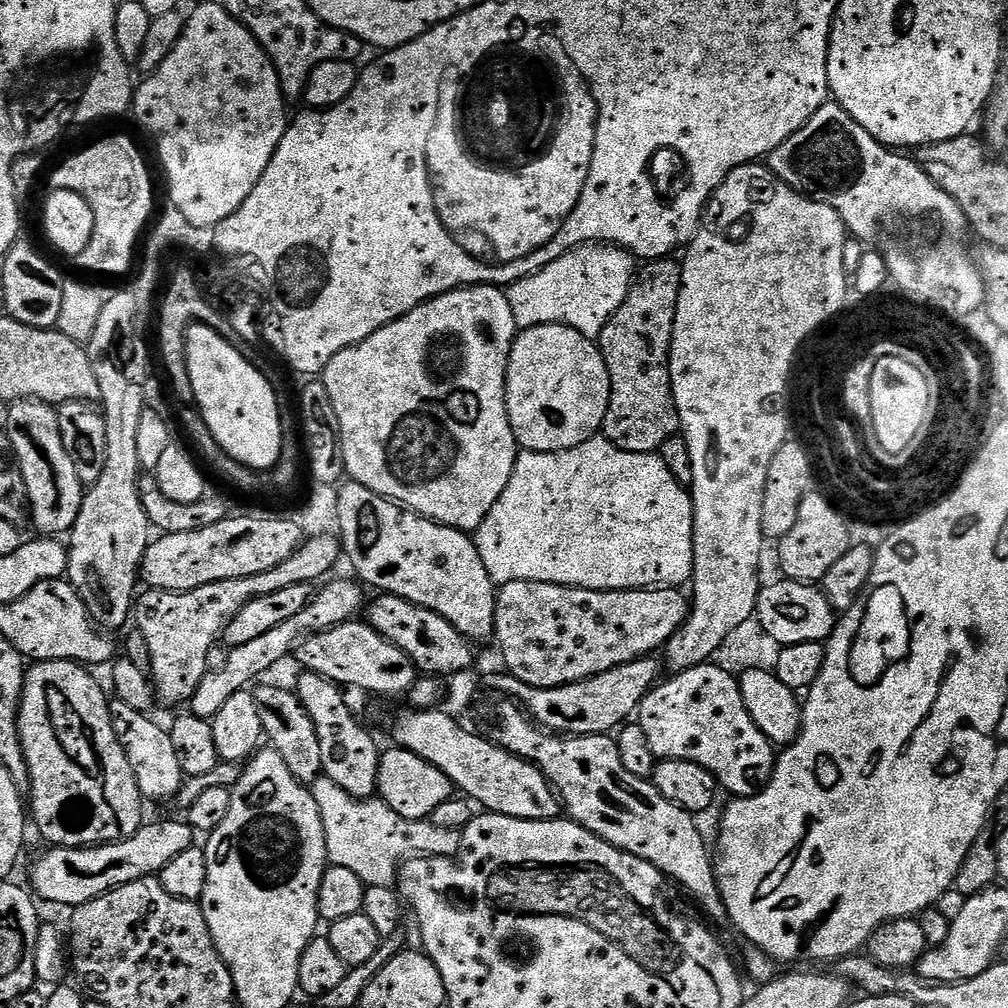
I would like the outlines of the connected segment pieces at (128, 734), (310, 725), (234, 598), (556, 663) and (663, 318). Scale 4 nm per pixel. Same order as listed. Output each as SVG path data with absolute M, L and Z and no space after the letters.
M113 699L108 709L112 715L114 734L118 734L118 742L122 750L126 750L126 758L130 758L141 797L148 802L174 799L186 783L186 777L182 766L178 766L178 753L174 750L171 731L165 725L163 728L155 724L151 715L134 710L118 699Z
M261 683L260 689L255 689L254 695L258 702L258 714L262 718L262 726L264 727L264 736L270 741L270 746L278 754L282 754L282 760L286 762L286 766L290 769L290 774L294 774L294 778L299 784L310 786L322 774L322 746L318 742L318 734L314 730L314 722L310 722L310 714L306 714L306 710L302 706L302 702L296 696L295 691L291 687L279 688L276 684Z
M339 537L309 538L301 543L294 555L282 562L282 566L262 570L262 574L250 574L250 578L210 582L189 592L167 592L157 588L148 588L144 593L141 591L134 604L134 624L146 638L150 654L150 679L155 695L168 704L187 705L194 690L198 690L198 682L202 682L204 675L210 671L208 655L216 640L218 644L232 619L251 600L266 598L266 594L278 594L278 590L286 590L286 586L312 584L322 577L325 579L341 558Z
M519 580L499 585L496 593L496 635L507 671L523 684L557 688L602 674L614 666L629 664L642 656L659 653L690 614L690 600L679 587L650 588L631 592L595 592L561 584Z
M672 258L650 260L637 271L622 306L614 310L598 338L598 347L610 374L610 406L606 410L602 435L614 446L627 452L659 453L662 442L680 432L680 419L670 378L672 331L678 294L682 290L682 267L674 261Z

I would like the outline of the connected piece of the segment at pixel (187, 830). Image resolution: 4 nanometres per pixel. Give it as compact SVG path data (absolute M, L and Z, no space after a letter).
M156 820L145 822L130 838L115 840L113 844L94 844L91 848L57 848L49 847L32 864L32 884L30 888L41 901L49 900L52 904L72 904L79 906L106 894L111 888L126 886L130 882L138 882L147 876L155 877L178 854L194 847L192 828L183 820Z

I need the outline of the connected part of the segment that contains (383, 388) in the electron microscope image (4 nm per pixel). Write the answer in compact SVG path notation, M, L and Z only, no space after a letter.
M476 284L472 288L455 288L453 292L435 296L434 299L419 304L402 318L382 326L377 332L370 334L370 338L334 354L334 358L330 358L330 362L324 367L322 382L326 386L326 394L330 394L334 414L338 414L345 473L355 483L374 490L387 500L394 500L405 508L411 508L420 516L427 516L437 524L459 528L469 534L475 533L486 514L490 514L490 506L494 506L494 502L502 498L502 490L506 490L506 482L510 482L510 474L514 474L516 465L518 445L504 401L504 379L508 377L508 359L517 335L518 329L507 295L499 287Z

